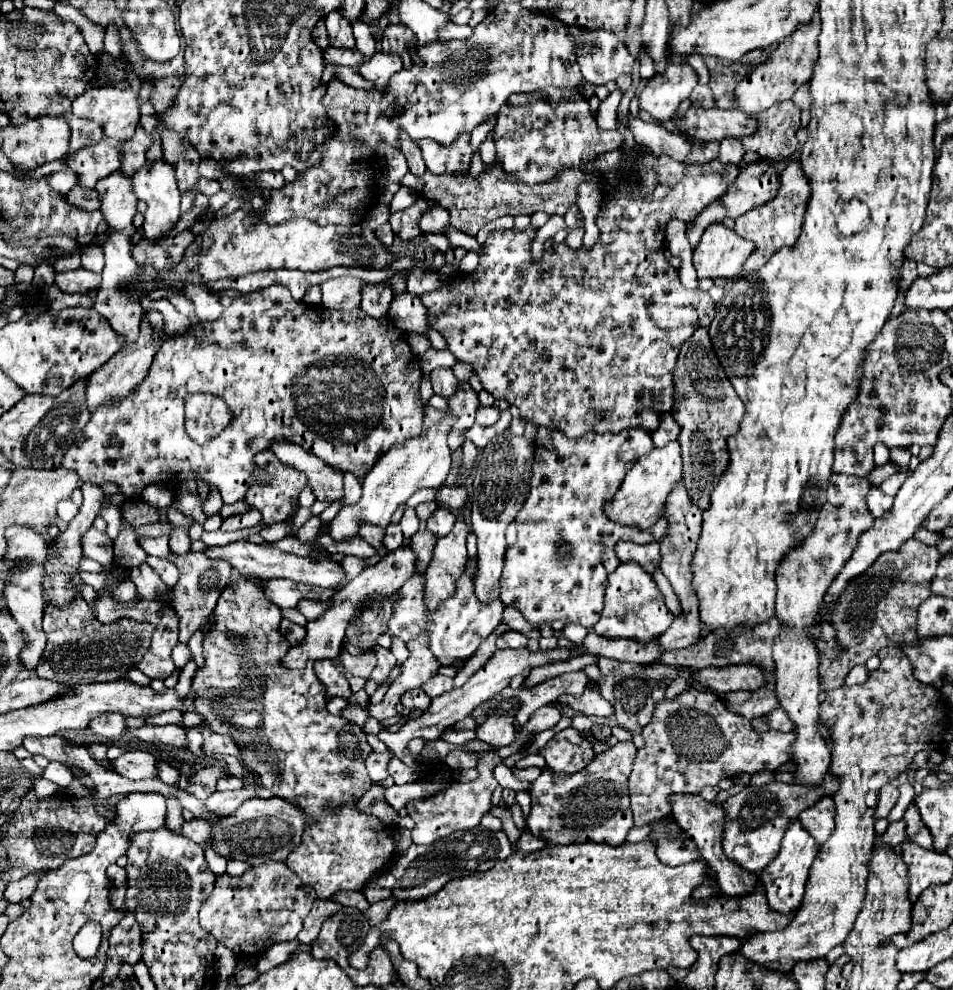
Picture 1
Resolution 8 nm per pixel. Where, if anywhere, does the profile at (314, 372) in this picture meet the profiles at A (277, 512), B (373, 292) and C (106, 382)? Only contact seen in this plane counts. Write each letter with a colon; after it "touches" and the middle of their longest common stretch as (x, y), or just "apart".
A: touches (257, 454)
B: touches (370, 315)
C: touches (136, 385)

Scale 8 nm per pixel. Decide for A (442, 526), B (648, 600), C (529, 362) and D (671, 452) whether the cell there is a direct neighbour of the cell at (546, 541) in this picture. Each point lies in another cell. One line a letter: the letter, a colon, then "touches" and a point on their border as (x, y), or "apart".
A: apart
B: touches (604, 602)
C: touches (592, 431)
D: touches (616, 491)

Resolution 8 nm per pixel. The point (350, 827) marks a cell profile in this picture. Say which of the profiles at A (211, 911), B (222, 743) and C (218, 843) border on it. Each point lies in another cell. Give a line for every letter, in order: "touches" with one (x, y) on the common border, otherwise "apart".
A: touches (301, 878)
B: touches (231, 737)
C: touches (294, 805)

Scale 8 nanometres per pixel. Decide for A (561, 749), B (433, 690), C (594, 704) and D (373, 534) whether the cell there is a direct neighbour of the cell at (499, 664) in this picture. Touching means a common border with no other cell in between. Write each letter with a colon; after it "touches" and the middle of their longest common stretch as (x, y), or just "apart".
A: apart
B: touches (442, 693)
C: apart
D: apart

